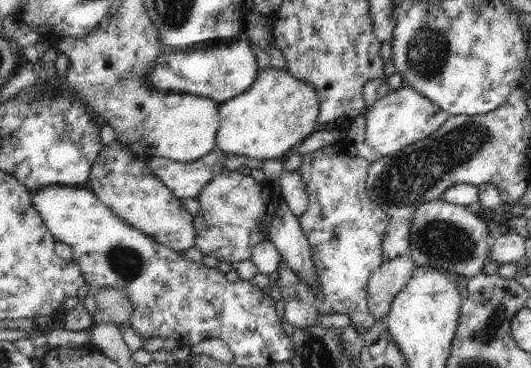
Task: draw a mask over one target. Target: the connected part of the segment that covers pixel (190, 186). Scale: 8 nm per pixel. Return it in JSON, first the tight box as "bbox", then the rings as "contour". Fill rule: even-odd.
{"bbox":[146,145,227,201],"contour":[[[215,145],[207,155],[192,162],[181,163],[157,156],[150,157],[146,162],[155,177],[171,190],[174,197],[186,201],[196,198],[203,186],[225,169],[227,156]]]}

